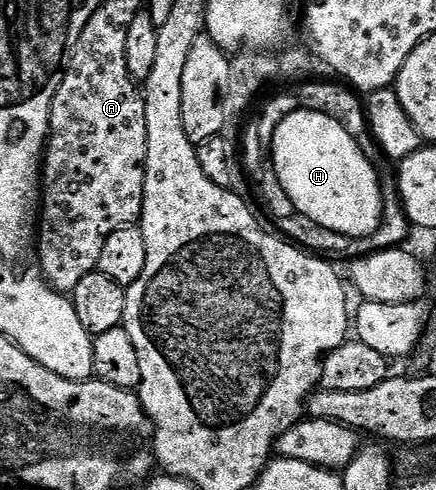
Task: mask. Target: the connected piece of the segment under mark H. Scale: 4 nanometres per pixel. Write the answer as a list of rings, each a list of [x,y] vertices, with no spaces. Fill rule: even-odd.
[[[296,110],[277,126],[269,160],[273,165],[273,176],[280,180],[299,216],[308,216],[327,232],[336,232],[337,235],[352,240],[363,240],[374,235],[383,216],[380,175],[376,165],[373,162],[371,165],[369,157],[371,156],[361,148],[359,142],[346,132],[341,122],[327,117],[325,113]]]

